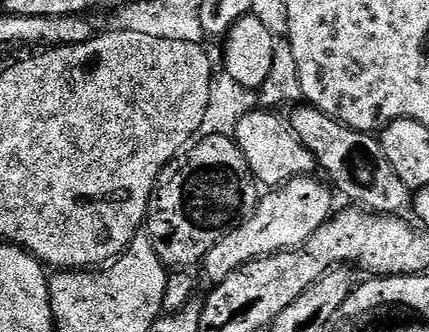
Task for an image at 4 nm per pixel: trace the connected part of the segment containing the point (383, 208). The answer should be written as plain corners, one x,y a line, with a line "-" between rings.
306,103
292,108
291,111
291,130
295,132
300,143
315,154
318,168
327,172
326,180
338,192
340,189
351,200
348,202
352,206
365,209
369,213
399,215
404,212
402,209
406,205
408,208
412,204
412,190
405,183
401,183
397,171
389,167
389,159
385,159
378,140
372,134
359,133

